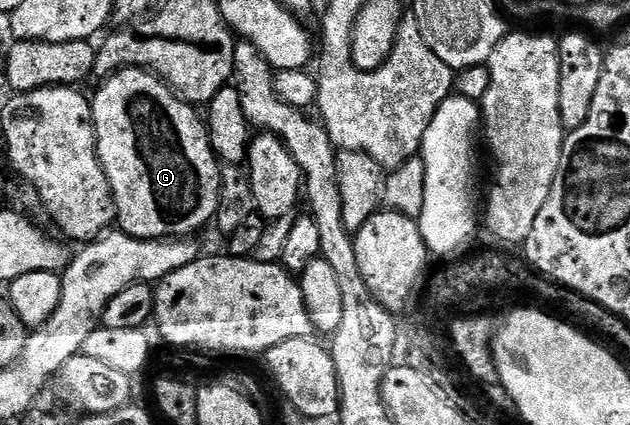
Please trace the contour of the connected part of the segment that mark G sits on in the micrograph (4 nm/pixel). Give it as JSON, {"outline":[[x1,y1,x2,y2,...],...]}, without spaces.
{"outline":[[126,67,117,71,100,84,97,96,92,96,93,124,97,130,97,155,101,159,103,169,107,173,109,187,113,190,113,205,115,208,115,223,126,235,134,235,140,239,180,239,192,236,205,222,214,218,215,202,219,199,221,167,217,155,209,143,209,133,206,124,196,115,194,108,184,102,180,95,163,79,157,78,152,71,142,71,140,67]]}

